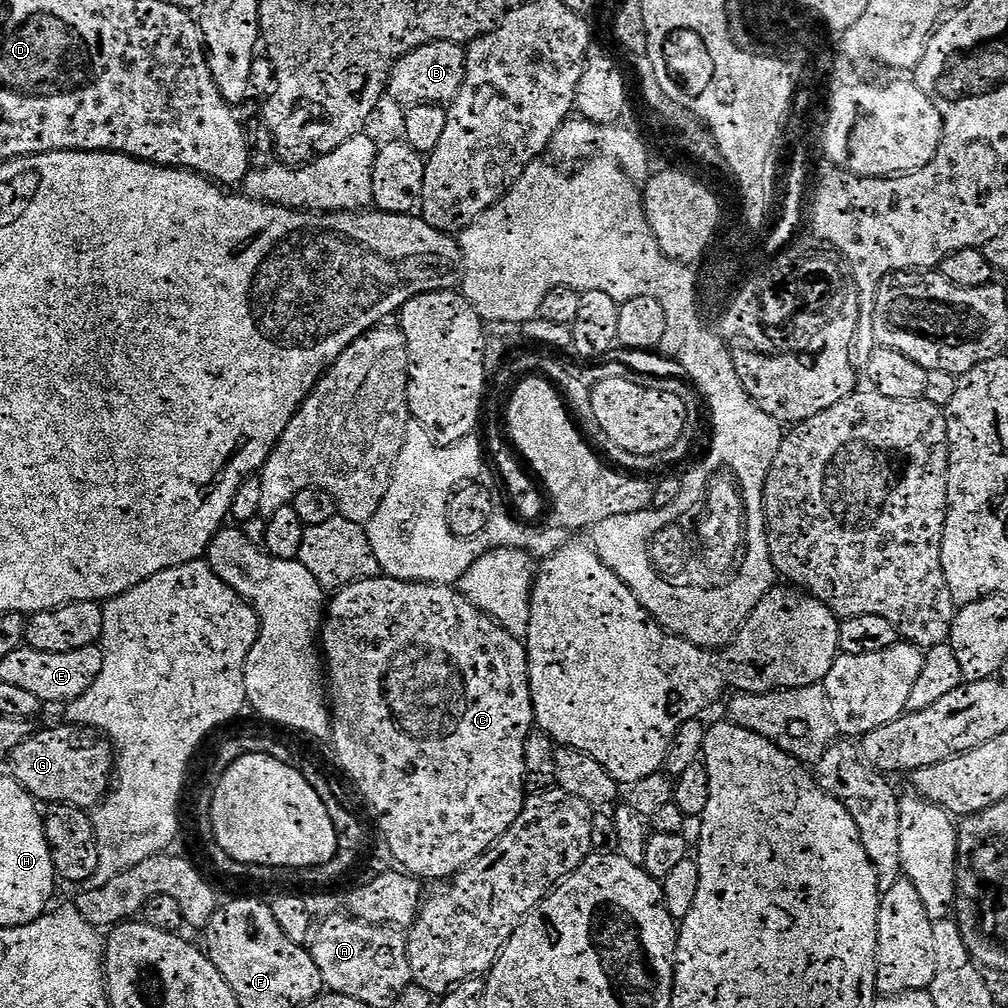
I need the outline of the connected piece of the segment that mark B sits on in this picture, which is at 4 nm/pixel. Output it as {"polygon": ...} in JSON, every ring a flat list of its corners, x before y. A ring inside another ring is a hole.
{"polygon":[[443,40,440,43,427,44,420,47,419,50,412,52,410,55,400,59,394,69,394,73,389,76,387,97,404,108,419,105,449,105,456,100,464,84,466,50,463,45,450,43]]}

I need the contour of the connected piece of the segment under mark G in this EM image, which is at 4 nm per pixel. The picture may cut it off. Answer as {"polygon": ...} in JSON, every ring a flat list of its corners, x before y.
{"polygon":[[63,726,53,732,40,732,28,737,10,757,11,776,38,802,48,806,68,805,83,810,92,810,107,797,110,781,114,776,114,749,103,735,81,727]]}

